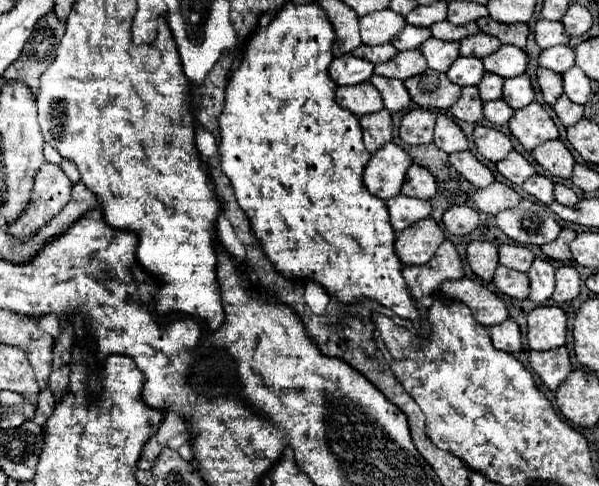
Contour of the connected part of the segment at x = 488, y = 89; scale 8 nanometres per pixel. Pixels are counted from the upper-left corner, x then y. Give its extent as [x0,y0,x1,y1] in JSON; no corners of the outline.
[478,73,504,101]

